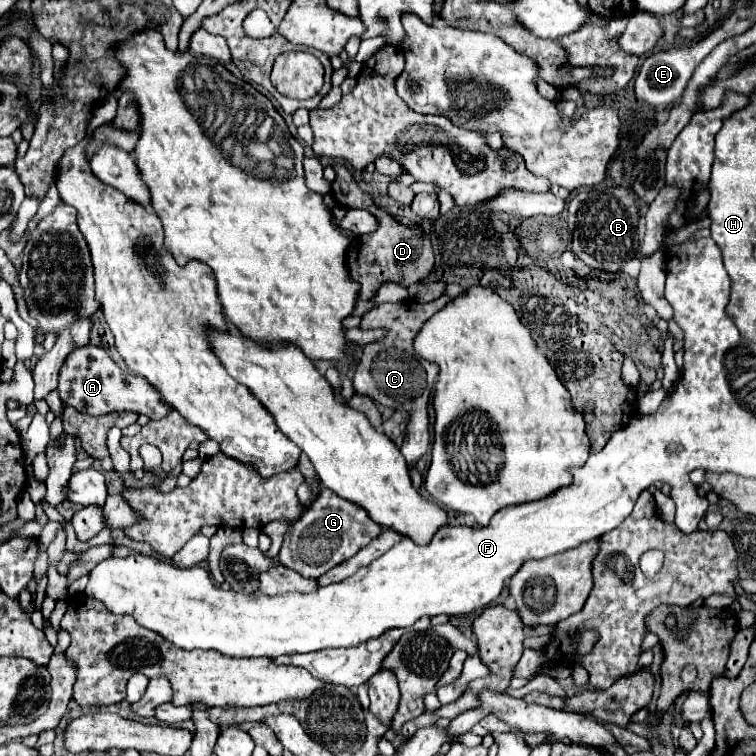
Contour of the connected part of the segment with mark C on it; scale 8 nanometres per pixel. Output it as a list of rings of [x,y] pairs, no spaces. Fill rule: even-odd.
[[[441,297],[435,299],[431,303],[415,303],[415,301],[403,301],[403,303],[381,303],[377,307],[373,307],[361,321],[361,327],[365,329],[375,329],[375,327],[385,327],[389,329],[389,335],[383,341],[371,343],[371,345],[363,345],[363,357],[361,363],[355,369],[355,379],[353,379],[353,387],[357,393],[371,397],[373,401],[391,407],[391,409],[399,409],[403,407],[409,415],[409,427],[405,433],[405,441],[401,445],[401,453],[407,459],[407,465],[413,467],[417,463],[417,459],[429,449],[429,441],[431,441],[431,433],[429,433],[429,397],[439,373],[439,367],[435,363],[425,361],[423,357],[419,357],[413,349],[413,341],[415,335],[421,331],[423,323],[427,319],[431,319],[439,309],[443,309],[449,301],[453,301],[453,297]]]

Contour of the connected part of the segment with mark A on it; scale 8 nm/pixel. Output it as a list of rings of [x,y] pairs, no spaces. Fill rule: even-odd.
[[[93,345],[79,347],[71,351],[71,355],[67,355],[63,367],[59,369],[57,393],[65,405],[71,405],[79,413],[95,417],[113,411],[135,411],[151,419],[161,419],[169,413],[169,407],[161,403],[159,391],[155,391],[155,387],[151,387],[147,379],[131,373],[129,369],[121,369],[103,349]]]

